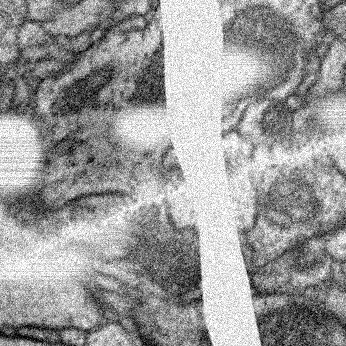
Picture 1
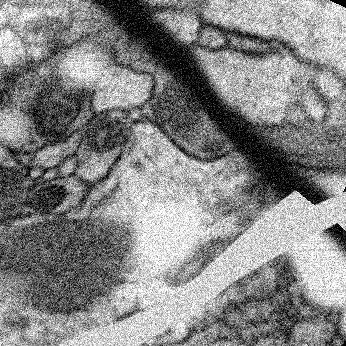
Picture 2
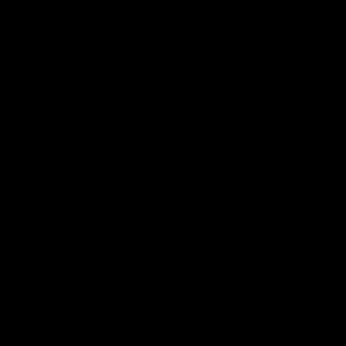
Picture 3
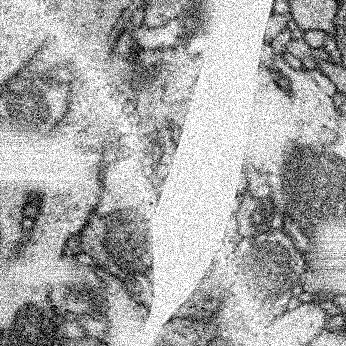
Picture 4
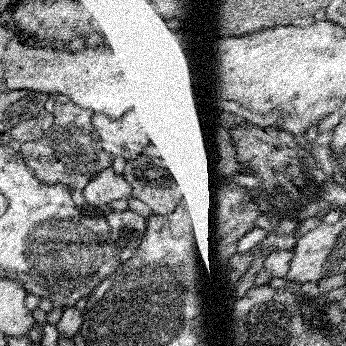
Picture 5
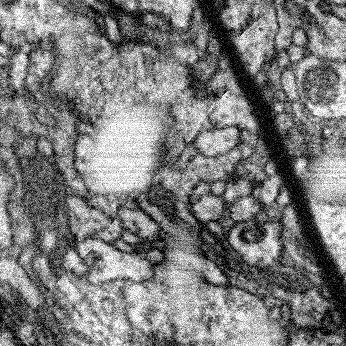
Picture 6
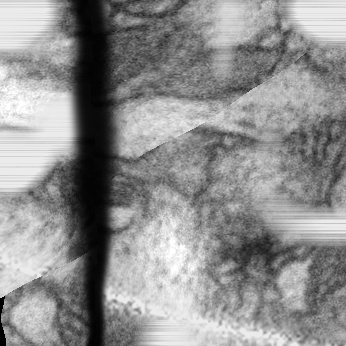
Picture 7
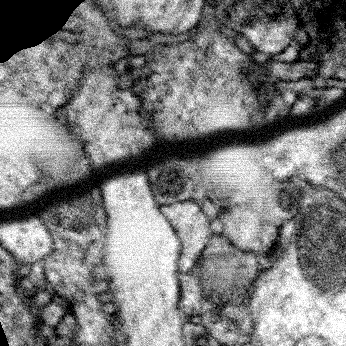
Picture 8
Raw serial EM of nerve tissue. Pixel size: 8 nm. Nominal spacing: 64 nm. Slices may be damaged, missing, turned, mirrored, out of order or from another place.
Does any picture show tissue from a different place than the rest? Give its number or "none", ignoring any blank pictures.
6

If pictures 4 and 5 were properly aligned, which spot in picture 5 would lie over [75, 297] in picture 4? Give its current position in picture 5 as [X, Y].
[9, 108]

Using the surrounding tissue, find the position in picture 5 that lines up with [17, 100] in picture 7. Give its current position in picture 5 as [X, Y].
[23, 62]

